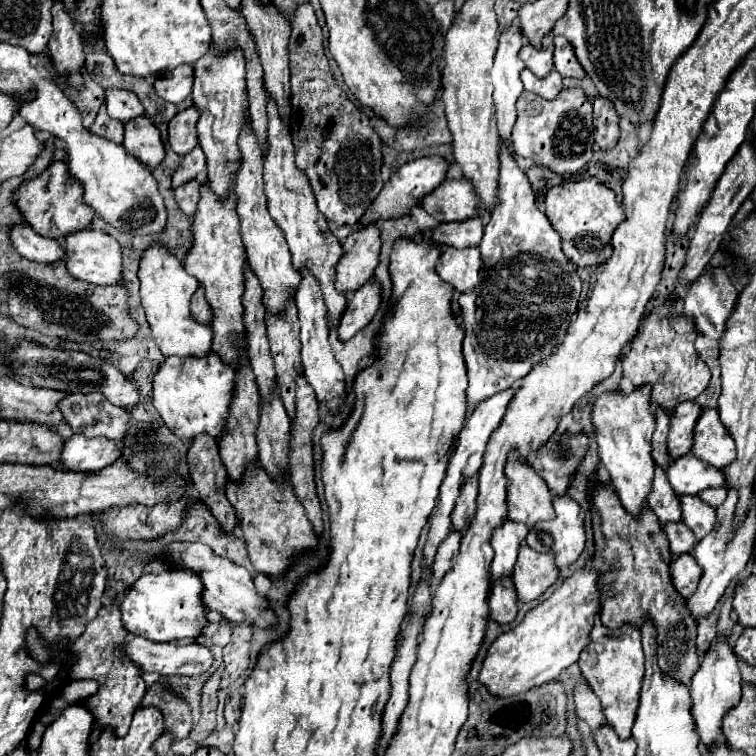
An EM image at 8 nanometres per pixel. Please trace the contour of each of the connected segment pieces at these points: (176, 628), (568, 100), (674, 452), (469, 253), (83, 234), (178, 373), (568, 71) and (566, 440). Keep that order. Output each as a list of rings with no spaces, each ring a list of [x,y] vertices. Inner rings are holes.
[[[164,570],[160,574],[142,574],[124,594],[120,602],[122,624],[134,636],[144,636],[152,642],[172,642],[172,640],[192,640],[200,634],[202,626],[206,624],[204,604],[200,600],[200,578],[190,570]]]
[[[524,70],[520,78],[526,92],[520,94],[516,104],[518,118],[512,130],[514,154],[522,158],[532,158],[536,164],[546,166],[558,174],[576,174],[592,158],[592,104],[586,100],[582,88],[562,90],[562,76],[554,70],[546,78],[536,78],[530,70]]]
[[[680,402],[670,416],[670,432],[668,432],[668,454],[670,458],[680,458],[690,452],[692,444],[692,426],[700,414],[700,406],[696,402]]]
[[[446,248],[436,264],[438,276],[458,292],[472,290],[480,282],[480,270],[482,258],[478,248]]]
[[[84,228],[84,230],[70,232],[62,240],[62,246],[66,250],[66,256],[64,256],[66,268],[74,278],[86,280],[92,284],[120,284],[122,254],[120,254],[120,244],[112,236],[104,232],[96,232],[92,228]]]
[[[214,350],[204,358],[166,358],[152,382],[152,400],[154,408],[160,412],[164,424],[182,440],[190,440],[196,434],[210,434],[220,438],[224,430],[224,418],[228,414],[228,402],[232,400],[234,390],[234,370],[228,366]]]
[[[564,36],[554,38],[554,70],[560,72],[562,76],[572,76],[572,78],[584,78],[586,72],[580,66],[572,44]]]
[[[582,432],[552,434],[550,440],[532,456],[532,468],[544,478],[552,496],[564,496],[570,486],[570,474],[574,474],[578,462],[588,448],[588,438]]]

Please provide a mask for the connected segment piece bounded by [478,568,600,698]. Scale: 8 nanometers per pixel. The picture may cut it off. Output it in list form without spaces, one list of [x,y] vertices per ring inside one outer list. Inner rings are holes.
[[[584,568],[582,572],[576,572],[564,580],[550,598],[532,608],[516,628],[500,634],[490,644],[478,674],[478,682],[486,686],[488,694],[500,698],[524,694],[536,686],[556,680],[566,666],[578,660],[580,652],[588,644],[588,632],[594,616],[600,612],[596,582],[598,574],[594,570]]]

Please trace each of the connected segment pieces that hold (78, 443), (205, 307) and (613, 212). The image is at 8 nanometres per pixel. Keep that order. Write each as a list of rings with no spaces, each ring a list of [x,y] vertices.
[[[76,434],[64,440],[58,466],[62,470],[96,472],[112,464],[118,456],[120,456],[120,448],[116,446],[116,442],[108,438],[84,438]]]
[[[198,286],[198,290],[194,292],[190,308],[192,308],[192,316],[194,316],[196,322],[200,322],[200,324],[210,324],[212,322],[212,308],[204,298],[204,288],[202,286]]]
[[[596,176],[580,182],[564,182],[546,192],[544,214],[548,216],[552,228],[562,238],[562,250],[576,266],[594,266],[602,264],[612,254],[612,234],[620,222],[624,222],[622,206],[616,202],[614,190],[602,184]]]

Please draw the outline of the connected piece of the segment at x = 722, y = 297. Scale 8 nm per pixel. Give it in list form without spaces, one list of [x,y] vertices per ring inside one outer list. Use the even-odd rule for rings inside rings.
[[[706,266],[704,272],[688,284],[686,296],[684,296],[684,314],[694,320],[696,328],[704,332],[710,338],[720,338],[724,334],[724,322],[730,318],[734,304],[736,304],[738,292],[732,286],[732,280],[728,278],[728,272],[722,266]]]

